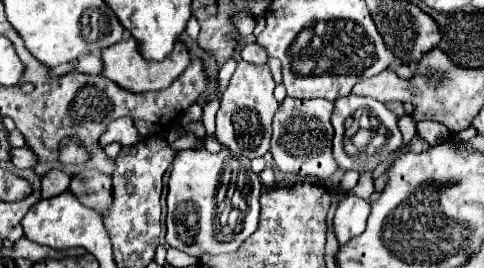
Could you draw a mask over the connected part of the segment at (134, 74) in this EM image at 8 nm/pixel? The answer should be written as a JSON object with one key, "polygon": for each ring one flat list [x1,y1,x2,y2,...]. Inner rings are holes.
{"polygon":[[124,38,118,44,104,48,102,50,102,62,104,62,104,70,102,74,110,80,114,80,118,86,122,86,124,90,130,92,148,92,148,90,164,90,168,88,188,66,190,66,190,54,188,48,184,46,184,42,176,42,174,50,170,52,168,58,164,58,162,62,150,62,140,54,140,48,136,46,138,42,134,38]]}

